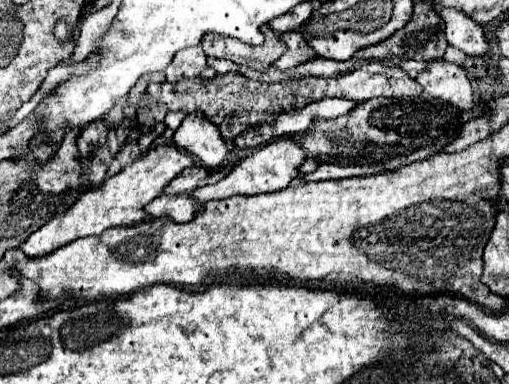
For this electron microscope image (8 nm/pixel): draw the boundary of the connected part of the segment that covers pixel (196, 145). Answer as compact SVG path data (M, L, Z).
M202 113L188 115L174 133L174 143L186 153L202 161L206 169L220 169L228 155L228 147L220 131Z

